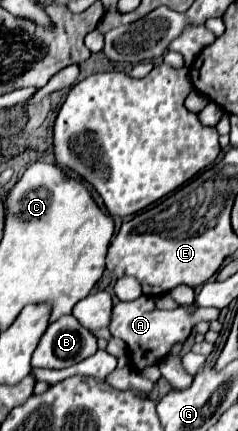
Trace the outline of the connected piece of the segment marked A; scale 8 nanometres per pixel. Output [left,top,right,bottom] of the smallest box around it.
[109,295,220,371]

